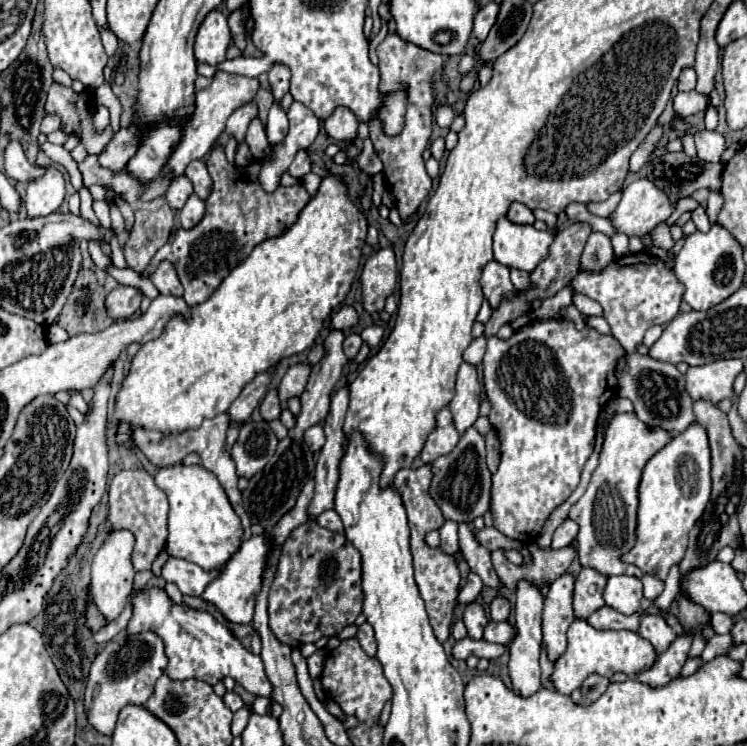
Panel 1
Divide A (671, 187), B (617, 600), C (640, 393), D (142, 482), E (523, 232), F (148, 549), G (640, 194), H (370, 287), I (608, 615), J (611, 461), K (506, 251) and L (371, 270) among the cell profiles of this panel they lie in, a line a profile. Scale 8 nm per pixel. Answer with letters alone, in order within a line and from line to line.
A
B
C
D F
E K
G
H L
I
J

